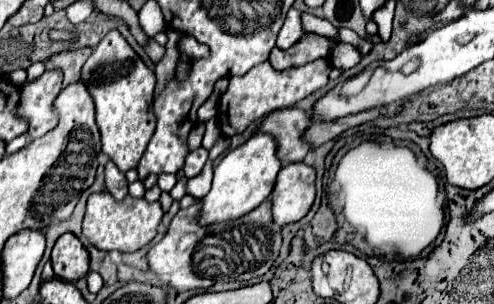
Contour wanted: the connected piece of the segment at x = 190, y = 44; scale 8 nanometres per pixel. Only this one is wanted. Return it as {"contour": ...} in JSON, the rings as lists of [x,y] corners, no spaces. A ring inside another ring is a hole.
{"contour":[[[181,36],[179,40],[179,52],[187,54],[189,58],[203,58],[209,54],[209,48],[205,44],[199,44],[191,36]]]}

